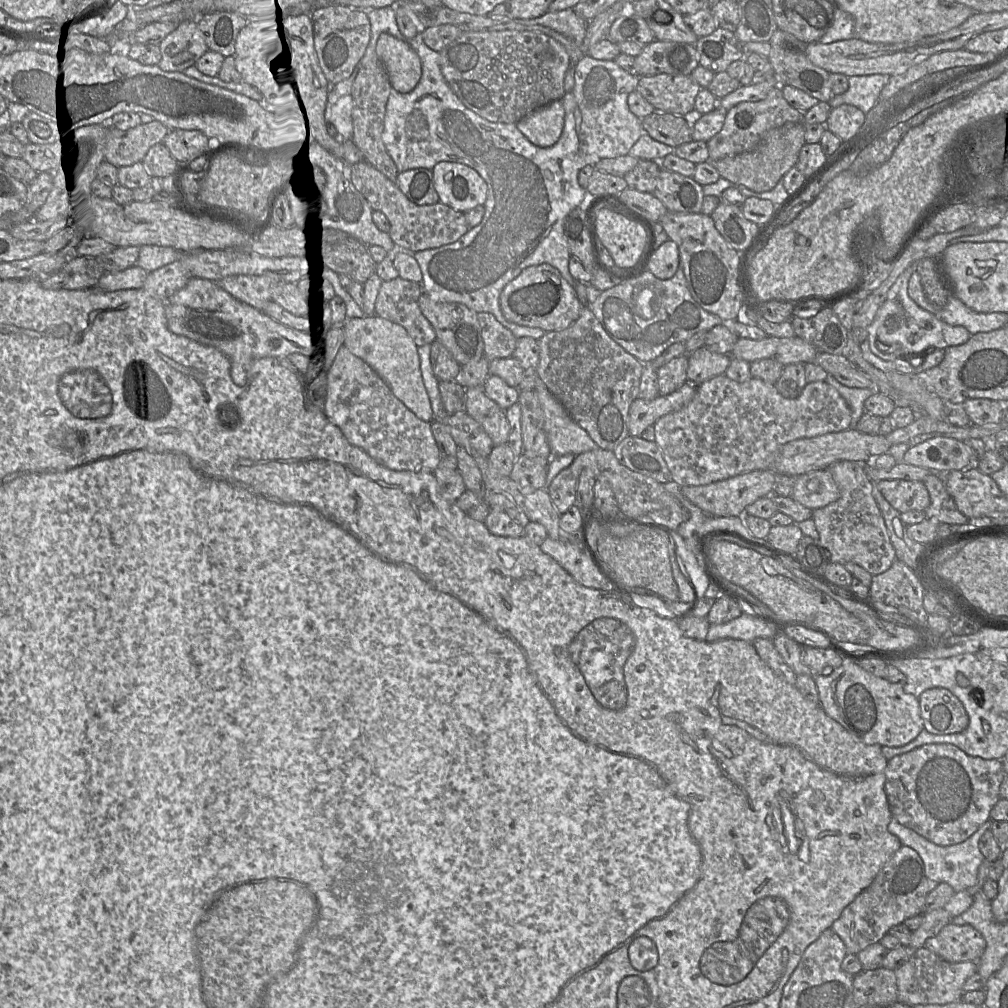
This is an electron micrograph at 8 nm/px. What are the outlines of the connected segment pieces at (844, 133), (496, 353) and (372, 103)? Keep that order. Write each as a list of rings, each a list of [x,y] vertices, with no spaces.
[[[842,104],[831,109],[825,127],[847,142],[857,135],[865,119],[866,114],[856,106]]]
[[[478,313],[484,356],[489,360],[511,357],[516,348],[516,337],[490,313]]]
[[[372,59],[371,61],[368,61],[360,66],[351,89],[353,100],[352,141],[362,152],[364,161],[381,172],[392,182],[396,182],[398,172],[395,163],[389,156],[382,141],[386,105],[391,89],[392,87],[389,81],[388,73],[379,59]]]

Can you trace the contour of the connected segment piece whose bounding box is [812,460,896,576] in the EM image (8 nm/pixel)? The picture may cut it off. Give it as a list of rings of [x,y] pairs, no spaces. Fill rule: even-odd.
[[[843,460],[826,468],[839,488],[840,497],[825,507],[814,509],[812,519],[819,533],[820,544],[830,553],[830,562],[843,565],[854,562],[875,576],[892,566],[896,553],[873,497],[873,482],[867,476],[864,465]]]

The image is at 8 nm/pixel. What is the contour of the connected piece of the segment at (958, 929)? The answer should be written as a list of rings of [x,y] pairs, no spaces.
[[[951,922],[938,935],[927,939],[924,947],[950,963],[978,962],[986,950],[986,940],[981,932],[972,925],[956,925]]]

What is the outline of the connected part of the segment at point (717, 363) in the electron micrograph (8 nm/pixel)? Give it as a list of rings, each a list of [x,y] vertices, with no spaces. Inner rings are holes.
[[[705,346],[689,355],[687,382],[697,387],[701,383],[718,375],[725,374],[731,361],[731,355],[718,354]]]

